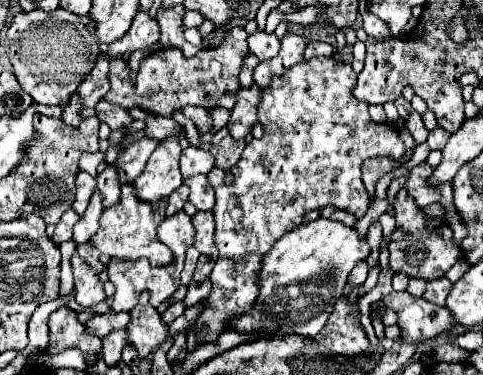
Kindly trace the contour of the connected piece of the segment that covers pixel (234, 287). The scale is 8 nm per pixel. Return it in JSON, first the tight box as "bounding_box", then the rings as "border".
{"bounding_box":[196,56,406,346],"border":[[[316,56],[316,58],[312,58],[312,60],[304,60],[304,62],[300,62],[300,64],[292,66],[292,68],[288,68],[282,76],[274,76],[272,82],[262,90],[262,100],[260,100],[260,104],[258,104],[258,122],[262,124],[264,134],[262,134],[260,140],[252,140],[252,142],[246,144],[246,148],[244,148],[244,152],[242,152],[242,158],[240,158],[238,164],[232,166],[232,170],[230,170],[232,176],[234,176],[232,184],[226,184],[226,182],[224,182],[224,178],[226,178],[226,172],[224,172],[224,170],[220,170],[220,168],[216,168],[216,166],[210,170],[208,182],[210,182],[210,186],[212,186],[214,192],[216,192],[216,204],[214,204],[212,214],[214,214],[214,220],[216,220],[214,242],[216,242],[216,248],[218,248],[218,260],[216,260],[214,270],[212,270],[212,274],[210,274],[212,290],[210,290],[210,294],[202,300],[204,310],[202,310],[202,312],[198,314],[198,318],[196,318],[196,328],[198,328],[198,332],[196,332],[196,346],[208,344],[208,342],[214,344],[214,342],[218,340],[218,336],[228,330],[230,322],[232,322],[236,316],[248,314],[248,312],[252,310],[252,306],[254,306],[254,302],[256,302],[256,298],[258,298],[258,294],[260,294],[260,284],[258,284],[258,282],[260,282],[260,280],[258,280],[258,278],[260,278],[260,262],[262,262],[264,254],[272,248],[272,244],[274,244],[280,236],[284,236],[284,232],[290,232],[292,228],[300,226],[300,222],[304,220],[304,216],[306,216],[308,212],[312,212],[312,210],[316,210],[316,208],[322,208],[322,206],[338,206],[338,208],[342,208],[342,210],[350,210],[356,218],[362,218],[362,216],[366,214],[366,210],[368,210],[368,204],[370,204],[370,196],[368,196],[368,192],[366,192],[366,188],[364,188],[364,184],[362,184],[362,178],[360,178],[360,166],[362,166],[362,162],[364,162],[366,158],[372,158],[372,156],[390,156],[390,158],[396,158],[396,160],[404,156],[406,148],[404,148],[404,142],[402,142],[400,136],[398,136],[398,130],[392,128],[392,126],[388,126],[388,124],[374,124],[372,118],[370,118],[370,114],[368,114],[368,104],[364,104],[362,100],[356,100],[356,98],[352,96],[354,86],[356,86],[356,72],[352,70],[352,66],[350,66],[348,62],[338,62],[338,60],[334,60],[332,56],[330,56],[330,58]]]}

